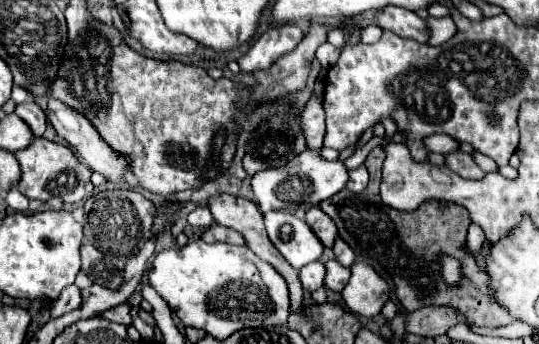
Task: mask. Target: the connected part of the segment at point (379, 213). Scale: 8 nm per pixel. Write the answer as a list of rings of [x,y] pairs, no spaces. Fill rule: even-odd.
[[[381,147],[369,153],[369,187],[357,195],[349,191],[339,191],[331,199],[319,203],[319,207],[335,221],[339,229],[339,237],[347,241],[357,253],[365,253],[371,259],[381,259],[383,267],[395,281],[395,293],[399,303],[415,311],[425,305],[451,305],[463,311],[471,323],[479,327],[499,327],[509,325],[517,319],[507,315],[507,307],[499,307],[495,299],[491,299],[491,279],[483,271],[479,271],[475,259],[463,251],[463,243],[467,237],[467,227],[471,223],[465,207],[447,201],[425,201],[417,211],[405,213],[393,207],[387,207],[379,197],[379,179],[381,165],[385,153]],[[447,253],[461,261],[463,265],[463,281],[459,287],[451,287],[443,283],[439,277],[437,255]]]

